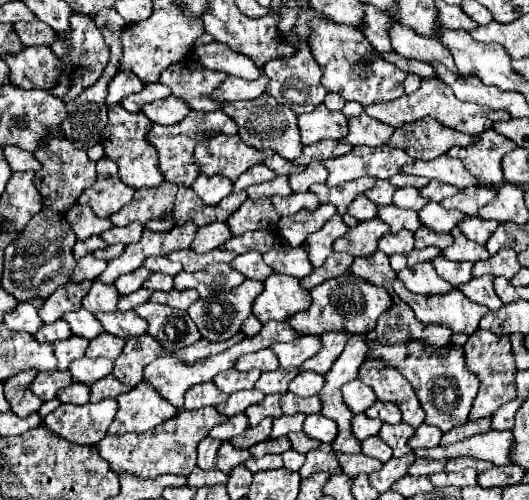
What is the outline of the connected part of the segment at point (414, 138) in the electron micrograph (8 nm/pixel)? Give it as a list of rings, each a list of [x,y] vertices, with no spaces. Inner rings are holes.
[[[424,117],[413,123],[408,123],[394,131],[386,145],[404,149],[414,159],[432,161],[452,147],[466,147],[474,141],[474,137],[452,131],[431,117]]]

